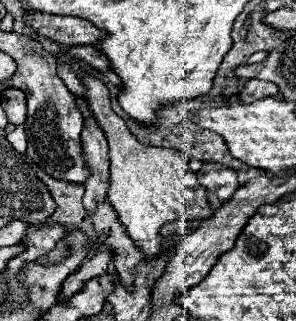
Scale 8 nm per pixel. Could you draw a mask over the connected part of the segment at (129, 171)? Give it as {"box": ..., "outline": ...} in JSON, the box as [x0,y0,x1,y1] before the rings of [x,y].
{"box":[81,74,213,258],"outline":[[[85,74],[81,82],[85,86],[83,98],[109,142],[111,166],[107,202],[115,208],[135,246],[147,258],[153,258],[161,250],[159,228],[163,224],[175,220],[203,220],[213,214],[207,202],[207,192],[197,182],[195,172],[187,166],[187,160],[179,150],[149,146],[131,134],[125,120],[113,112],[109,102],[109,88],[101,80]]]}

